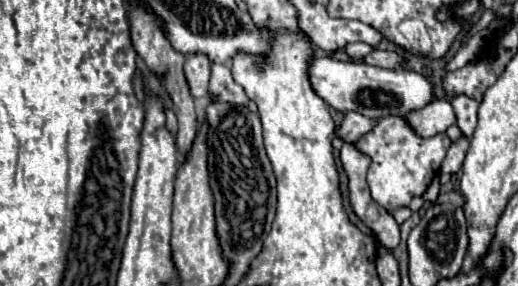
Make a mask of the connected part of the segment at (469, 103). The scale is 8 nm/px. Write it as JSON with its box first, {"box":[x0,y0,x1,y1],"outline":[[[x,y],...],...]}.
{"box":[450,95,478,139],"outline":[[[454,95],[450,99],[454,113],[456,113],[456,125],[460,127],[462,135],[466,135],[470,139],[470,135],[474,133],[476,127],[476,113],[478,113],[478,101],[466,95]]]}

